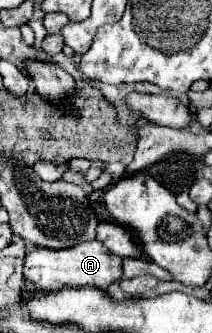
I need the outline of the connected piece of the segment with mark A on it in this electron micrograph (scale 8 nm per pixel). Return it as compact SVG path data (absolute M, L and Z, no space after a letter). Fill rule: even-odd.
M83 242L73 248L65 250L51 250L51 248L35 248L25 256L23 262L23 278L35 286L37 290L59 290L63 286L81 288L93 286L99 290L107 290L107 286L121 278L121 258L111 254L103 248L101 242Z

